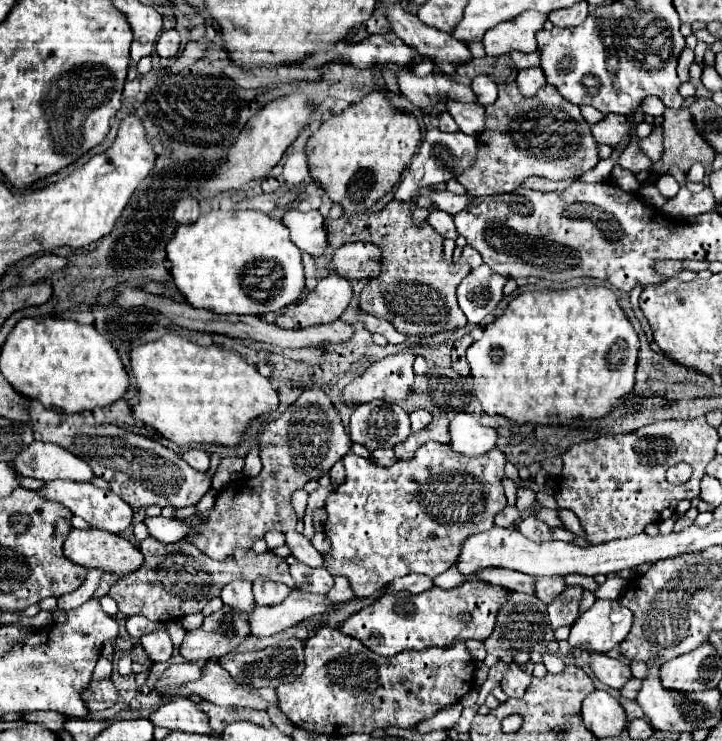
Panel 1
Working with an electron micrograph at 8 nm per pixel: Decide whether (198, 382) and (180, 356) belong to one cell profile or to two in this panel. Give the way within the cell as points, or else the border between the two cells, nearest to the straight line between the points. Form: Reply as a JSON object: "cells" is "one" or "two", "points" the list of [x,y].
{"cells":"one","points":[[195,367]]}

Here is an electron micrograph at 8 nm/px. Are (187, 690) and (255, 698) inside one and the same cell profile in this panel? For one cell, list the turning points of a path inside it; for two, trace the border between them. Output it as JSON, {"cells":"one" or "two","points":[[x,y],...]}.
{"cells":"one","points":[[221,689]]}

